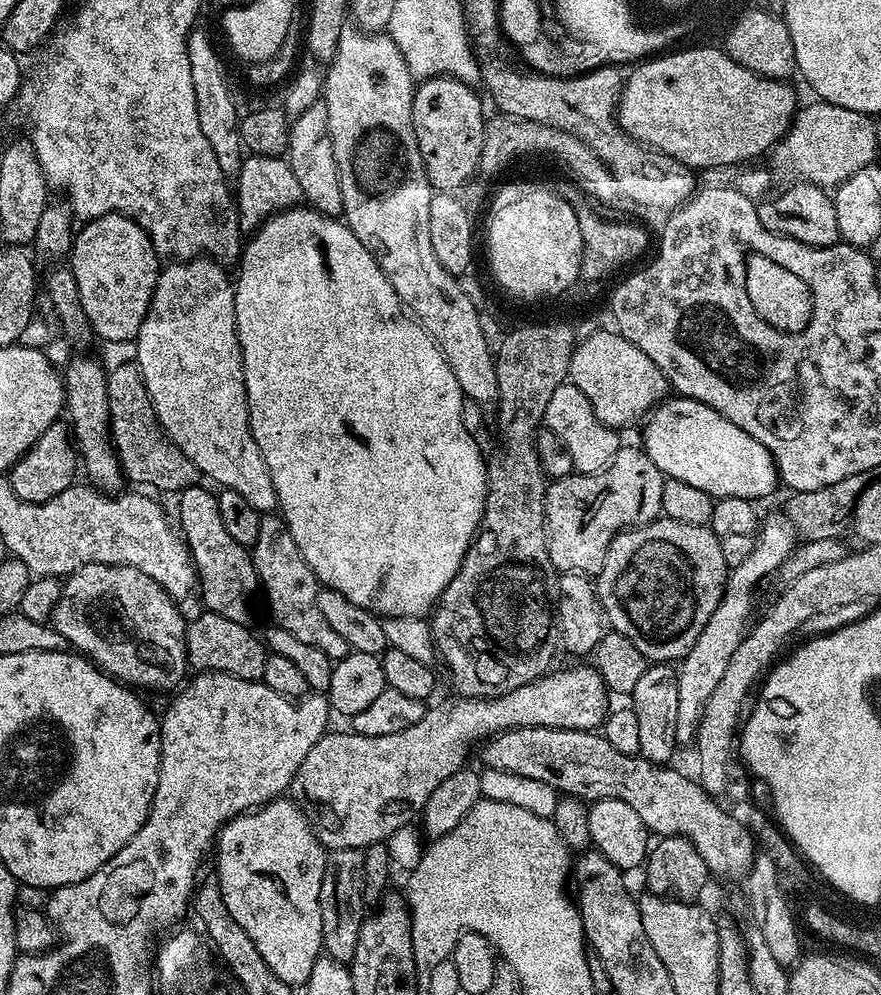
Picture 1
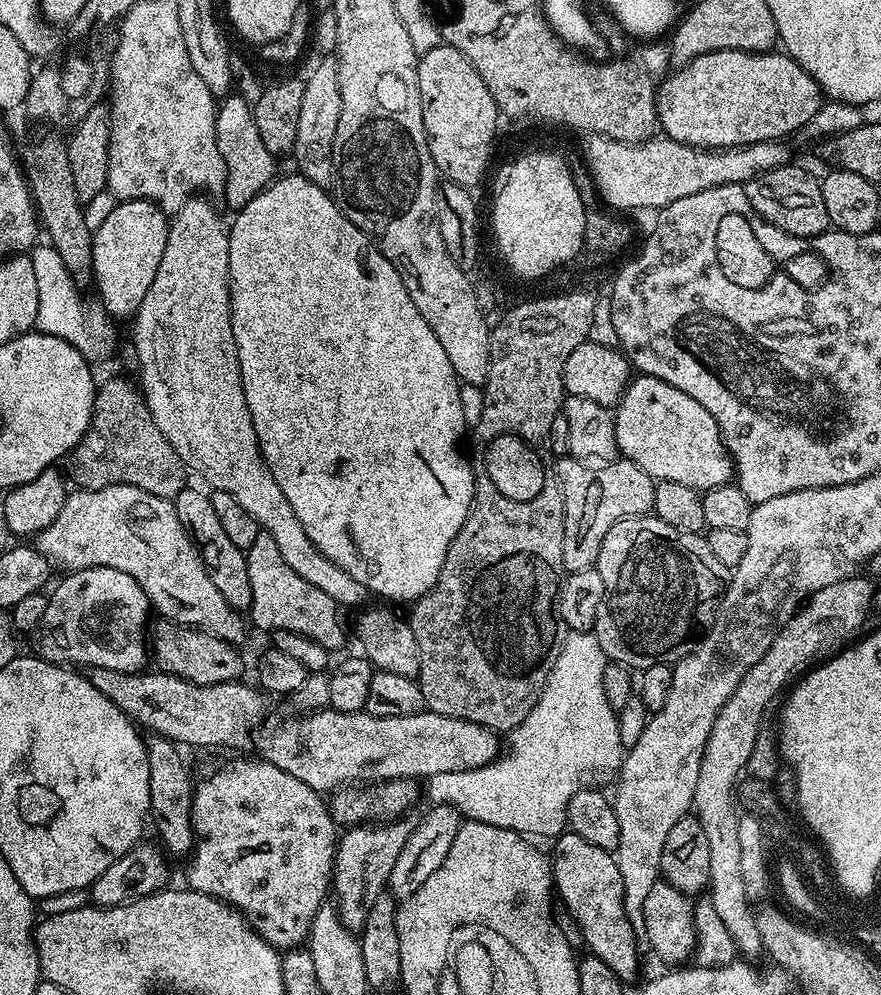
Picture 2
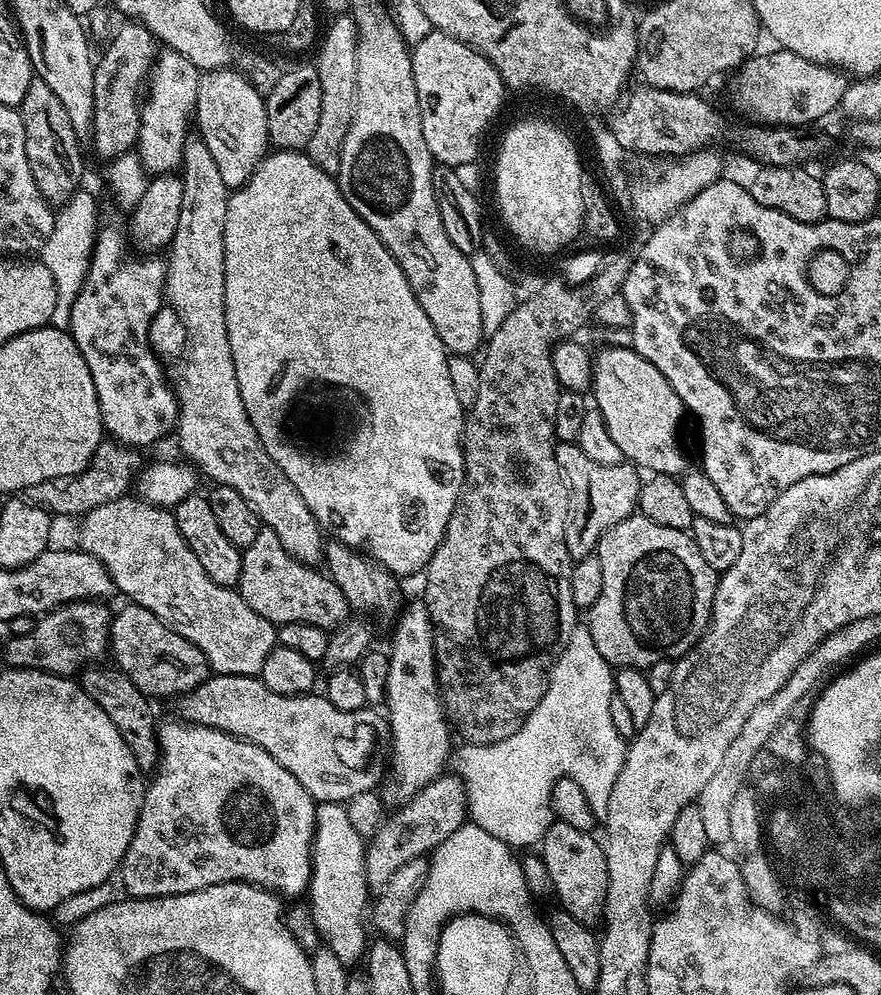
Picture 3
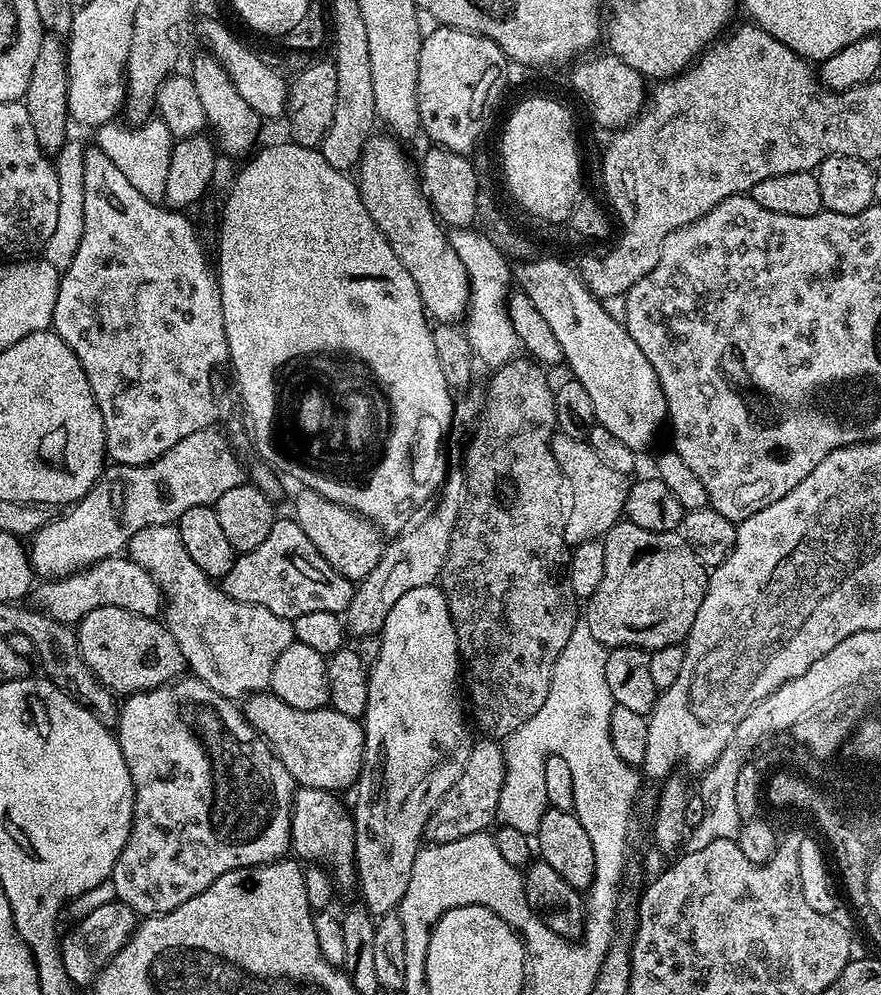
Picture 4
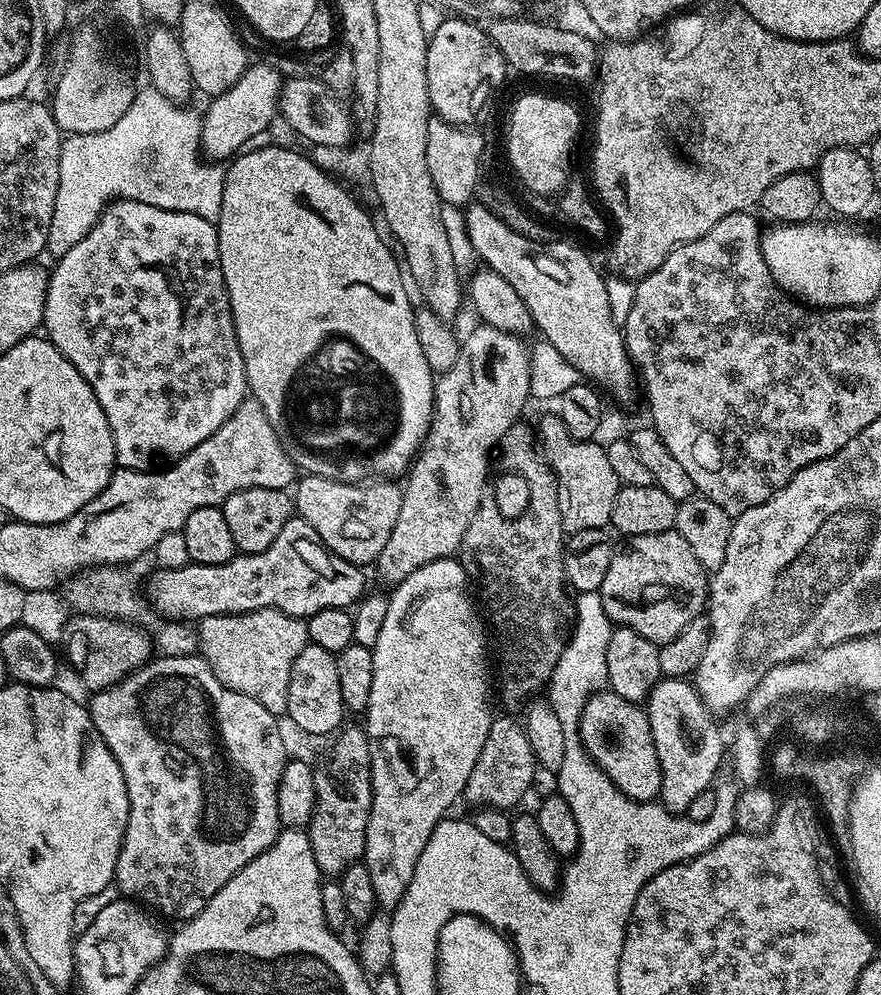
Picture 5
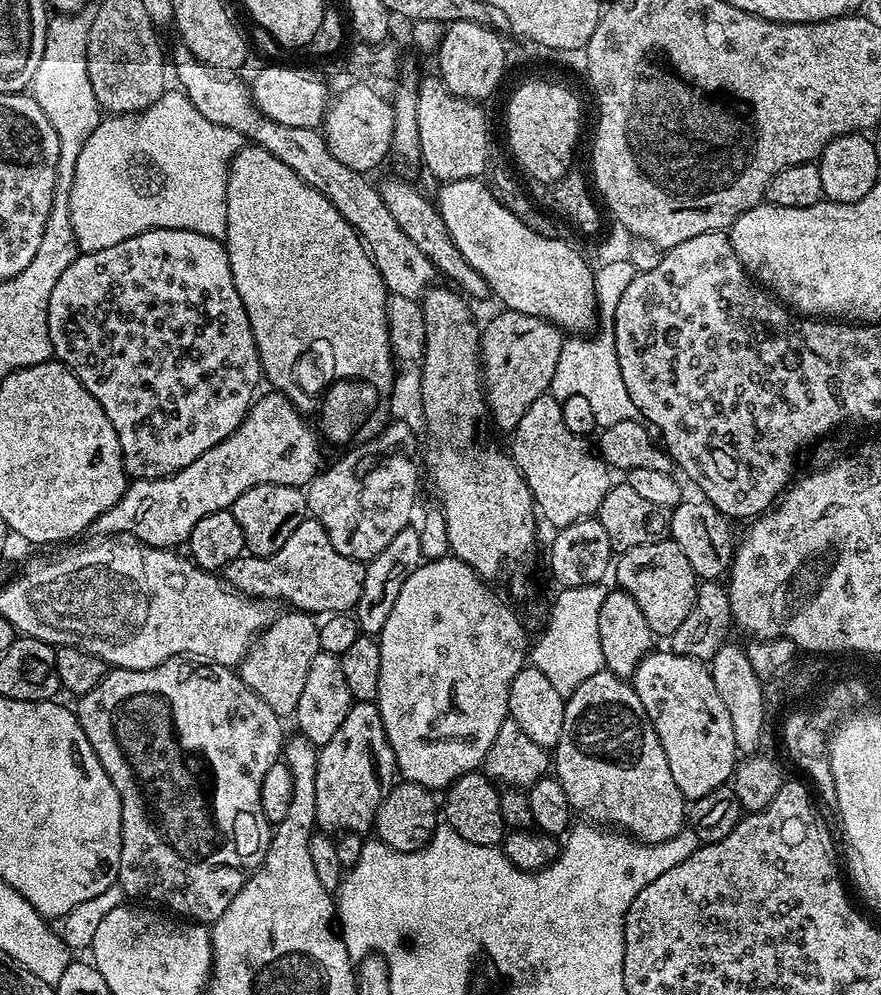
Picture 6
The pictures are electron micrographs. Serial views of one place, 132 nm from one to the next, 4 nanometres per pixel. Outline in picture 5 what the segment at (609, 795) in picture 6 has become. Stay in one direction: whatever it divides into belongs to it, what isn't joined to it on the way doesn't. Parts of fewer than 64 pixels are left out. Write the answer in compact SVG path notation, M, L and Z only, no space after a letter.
M611 690L592 695L580 719L580 743L588 757L614 782L614 786L631 800L652 802L660 795L662 770L654 738L650 734L648 713L641 705L630 702Z

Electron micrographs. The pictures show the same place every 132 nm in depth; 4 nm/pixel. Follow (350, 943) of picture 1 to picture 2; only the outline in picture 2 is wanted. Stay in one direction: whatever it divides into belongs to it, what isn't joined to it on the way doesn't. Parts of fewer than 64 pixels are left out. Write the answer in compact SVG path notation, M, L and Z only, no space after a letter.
M396 818L391 822L376 822L371 826L352 826L345 831L348 832L345 836L343 833L339 837L331 885L334 891L334 907L346 930L359 934L366 926L366 917L370 914L370 906L374 906L374 898L385 895L390 870L394 870L394 862L398 854L402 854L406 838L410 838L417 826L415 819L408 819Z

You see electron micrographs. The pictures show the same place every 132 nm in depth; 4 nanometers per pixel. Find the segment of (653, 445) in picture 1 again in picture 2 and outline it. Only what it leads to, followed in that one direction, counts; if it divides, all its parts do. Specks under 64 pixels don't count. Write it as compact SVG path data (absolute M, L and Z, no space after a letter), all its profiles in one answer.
M636 374L614 409L614 419L620 456L637 464L653 481L682 482L682 486L707 490L733 479L732 457L718 439L710 410L698 406L690 394L682 394L682 390L653 376Z

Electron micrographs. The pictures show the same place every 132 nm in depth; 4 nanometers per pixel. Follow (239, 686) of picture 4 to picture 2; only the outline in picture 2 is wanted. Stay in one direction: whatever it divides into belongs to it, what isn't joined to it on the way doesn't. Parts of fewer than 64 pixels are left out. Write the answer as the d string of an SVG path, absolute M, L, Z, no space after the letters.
M111 484L105 488L76 490L62 506L62 514L54 518L46 530L35 537L34 546L53 565L61 564L64 570L78 568L113 568L122 570L142 586L148 595L148 603L161 612L165 621L185 626L199 626L203 631L222 638L228 644L239 645L244 636L244 620L237 609L230 607L222 593L210 582L206 566L195 544L186 534L182 522L178 522L176 505L172 500L163 500L138 486Z

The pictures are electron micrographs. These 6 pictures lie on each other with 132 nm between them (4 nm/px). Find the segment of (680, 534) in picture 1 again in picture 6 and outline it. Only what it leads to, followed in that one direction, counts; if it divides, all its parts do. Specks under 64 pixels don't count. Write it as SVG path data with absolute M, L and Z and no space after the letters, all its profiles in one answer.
M670 538L655 540L646 546L634 546L619 553L614 564L614 576L615 572L615 583L623 592L630 594L634 602L638 602L638 610L646 614L646 622L650 622L652 633L657 637L671 638L696 601L698 577L694 570L690 570L686 554L682 554L682 550L678 550Z

